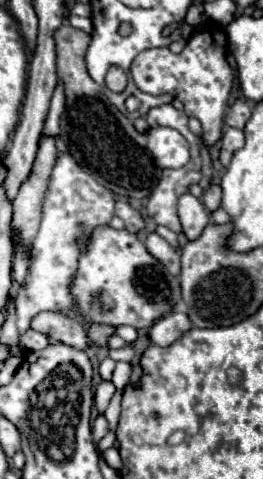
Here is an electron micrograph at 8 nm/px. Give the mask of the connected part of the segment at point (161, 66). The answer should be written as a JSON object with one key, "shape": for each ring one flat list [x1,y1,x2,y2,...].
{"shape":[[206,21,202,29,198,29,198,33,194,33,188,39,188,45,184,47,184,51,180,55,174,55,170,49,148,49,142,51,134,61,132,61,132,79,136,83,136,87,144,93,174,93,182,103,184,103,184,111,188,117,196,117,202,123,202,139,208,147,212,147,220,135,222,135,222,119,228,107,228,97,230,97,230,89,232,89,232,79,234,73,226,61,226,33,222,27]]}

